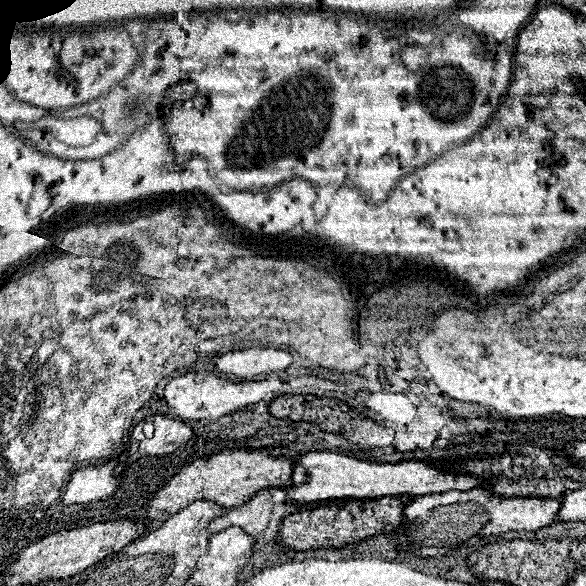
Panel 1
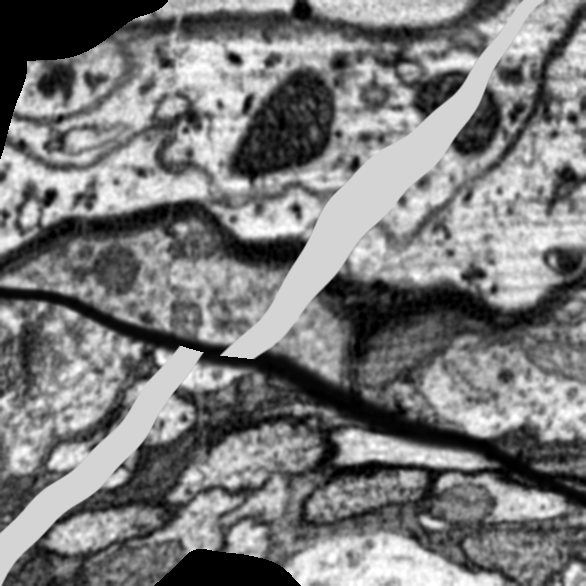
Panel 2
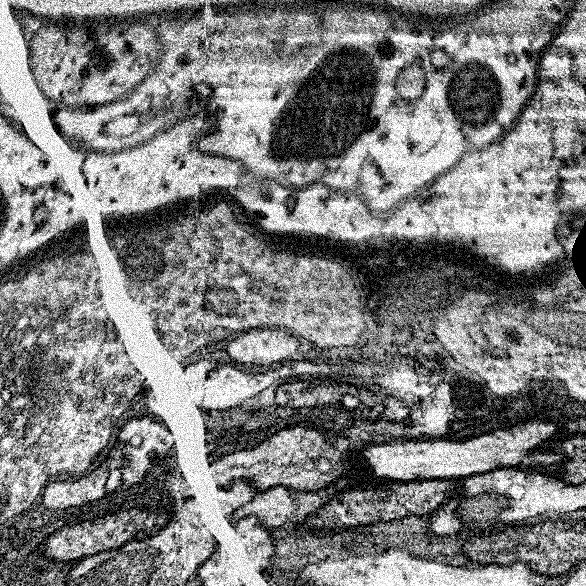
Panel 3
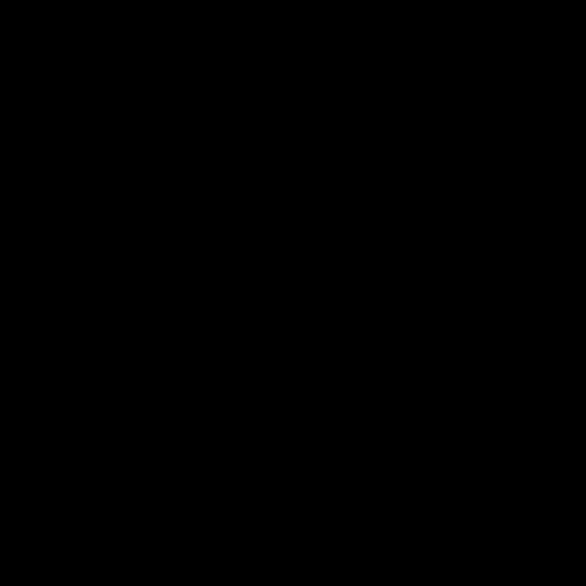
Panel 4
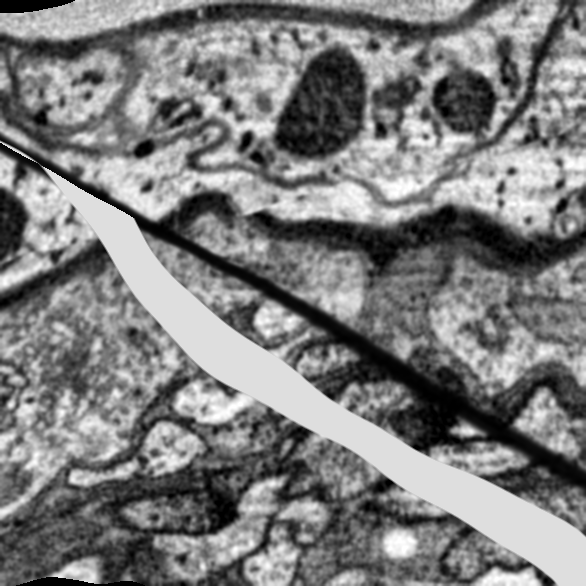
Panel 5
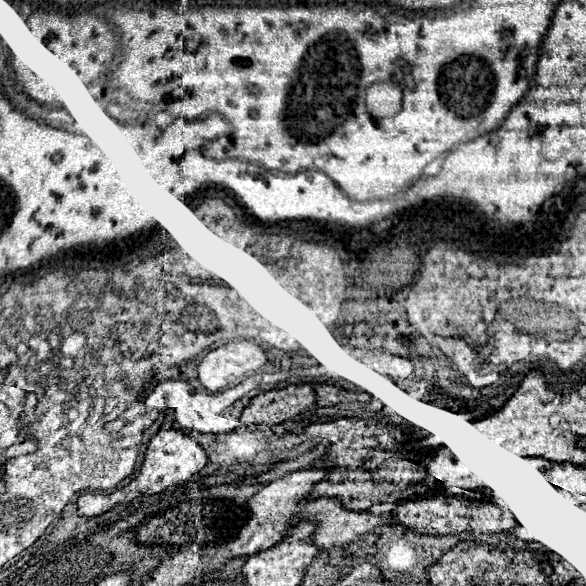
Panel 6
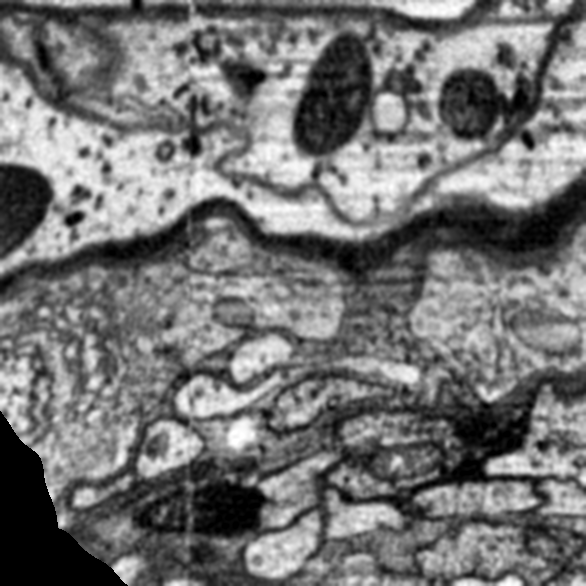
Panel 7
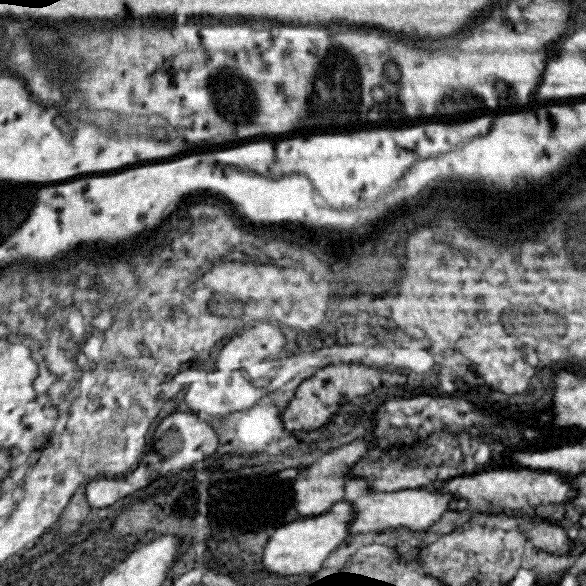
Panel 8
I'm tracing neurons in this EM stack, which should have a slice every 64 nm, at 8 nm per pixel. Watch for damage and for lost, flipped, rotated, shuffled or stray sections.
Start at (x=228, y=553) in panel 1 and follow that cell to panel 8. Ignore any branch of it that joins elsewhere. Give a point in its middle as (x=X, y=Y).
(x=300, y=547)

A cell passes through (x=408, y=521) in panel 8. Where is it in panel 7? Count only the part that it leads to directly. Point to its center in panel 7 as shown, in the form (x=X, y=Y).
(x=342, y=519)

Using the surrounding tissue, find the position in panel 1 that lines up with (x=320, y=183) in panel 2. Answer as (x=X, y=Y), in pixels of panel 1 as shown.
(x=323, y=178)

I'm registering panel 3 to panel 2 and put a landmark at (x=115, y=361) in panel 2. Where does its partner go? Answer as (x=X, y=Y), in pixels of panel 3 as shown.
(x=106, y=397)

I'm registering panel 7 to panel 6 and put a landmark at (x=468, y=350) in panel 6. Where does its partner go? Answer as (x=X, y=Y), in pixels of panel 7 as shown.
(x=474, y=364)

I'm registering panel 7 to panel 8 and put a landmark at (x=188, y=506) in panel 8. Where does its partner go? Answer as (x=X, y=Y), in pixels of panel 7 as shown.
(x=176, y=510)

